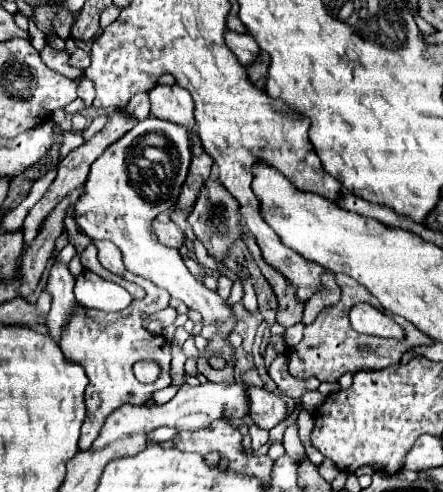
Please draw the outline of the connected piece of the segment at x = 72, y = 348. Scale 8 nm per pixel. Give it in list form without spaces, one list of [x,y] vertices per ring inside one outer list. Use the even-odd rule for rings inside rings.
[[[94,240],[93,243],[98,249],[98,260],[110,272],[139,284],[141,288],[145,288],[147,296],[139,302],[133,302],[129,308],[121,310],[121,312],[101,312],[101,310],[91,310],[85,308],[81,304],[77,304],[75,314],[67,320],[67,330],[61,338],[61,352],[65,356],[65,360],[81,364],[89,384],[85,388],[85,408],[87,408],[87,422],[81,428],[81,438],[79,438],[79,450],[87,450],[91,448],[93,440],[99,436],[99,430],[105,422],[105,418],[119,406],[123,404],[135,404],[141,406],[147,400],[151,400],[155,390],[161,390],[165,386],[171,384],[169,378],[169,362],[171,362],[171,344],[163,338],[163,336],[155,336],[151,332],[147,332],[141,326],[141,314],[155,314],[163,308],[167,308],[169,304],[169,296],[163,288],[151,284],[147,278],[135,276],[126,268],[121,260],[122,253],[119,248],[109,241]],[[143,358],[153,358],[161,364],[163,372],[159,376],[159,382],[153,384],[141,384],[135,376],[133,376],[133,364],[137,360]]]

